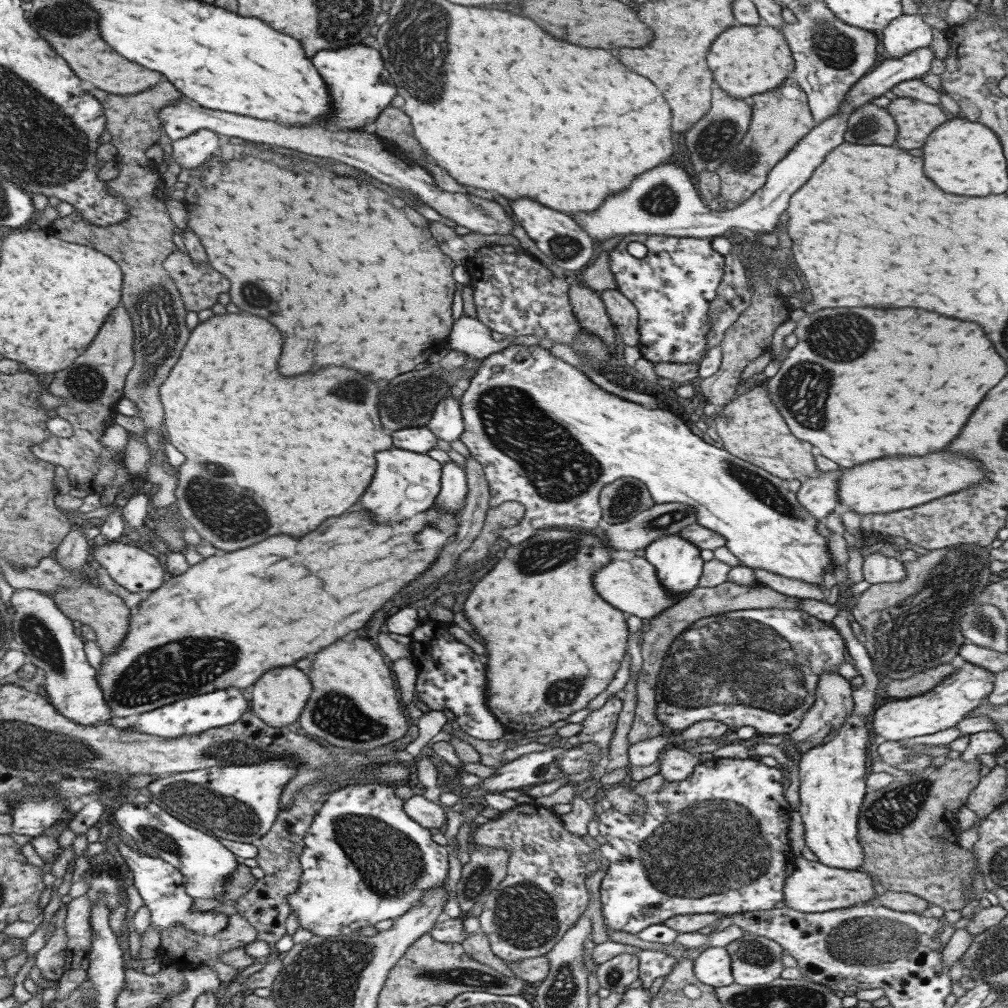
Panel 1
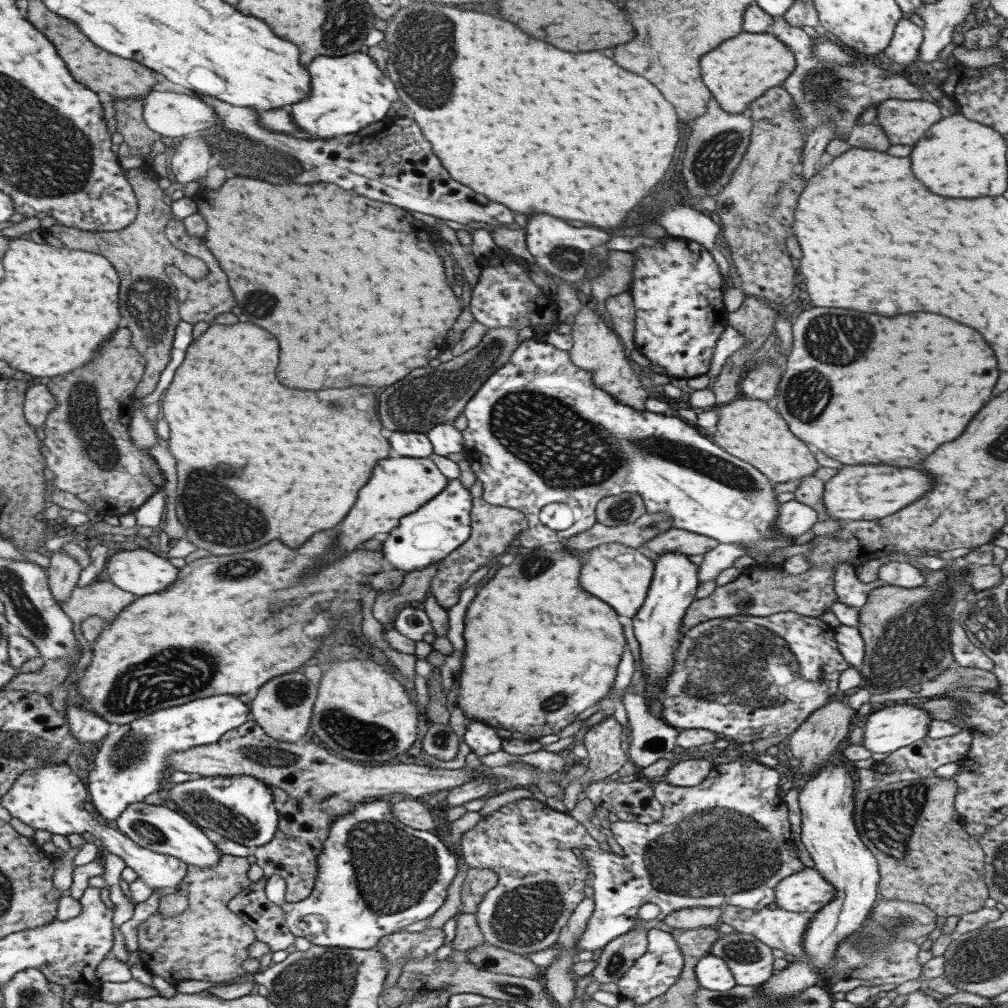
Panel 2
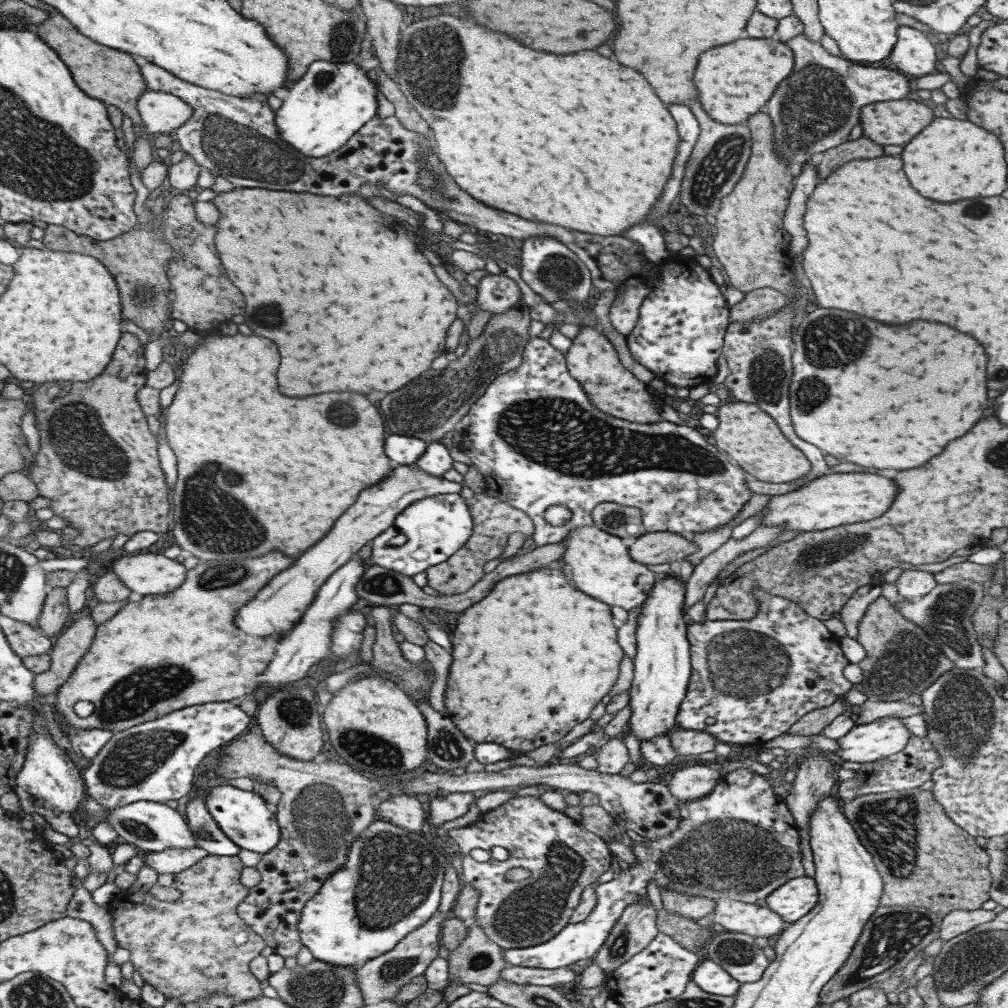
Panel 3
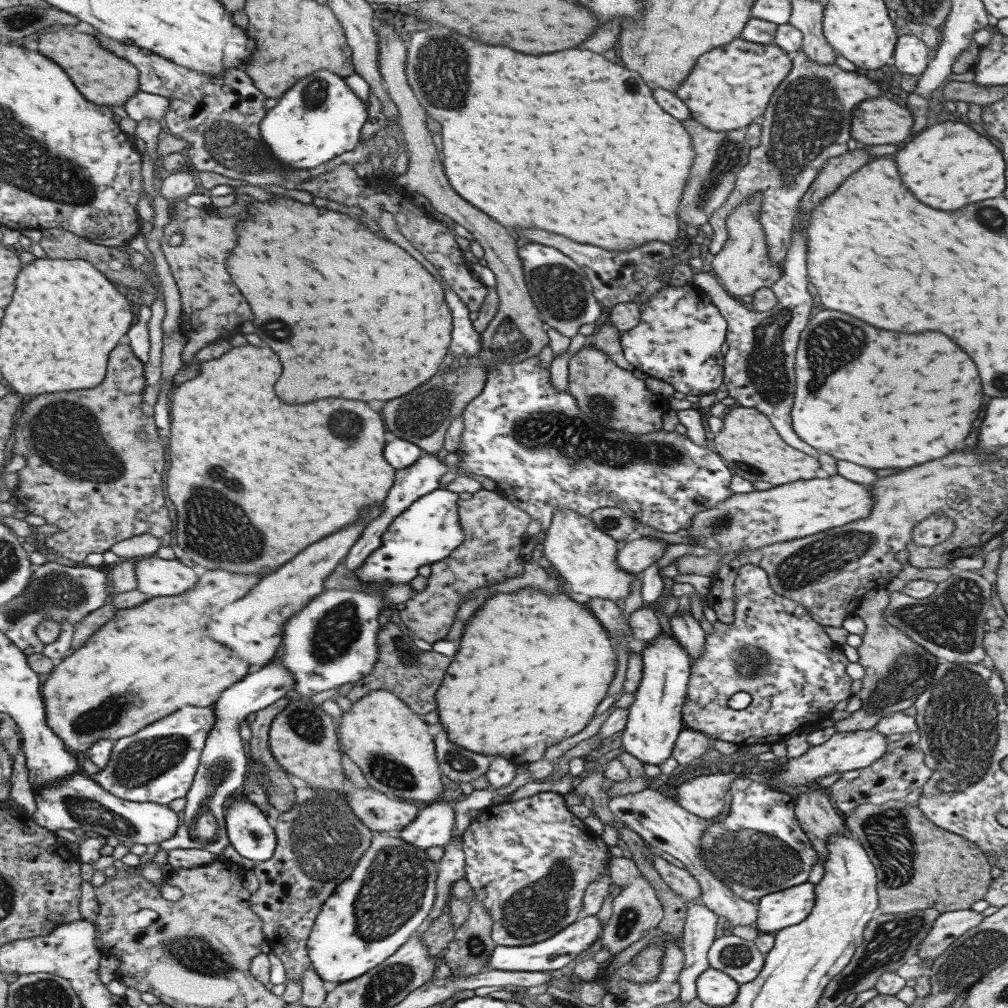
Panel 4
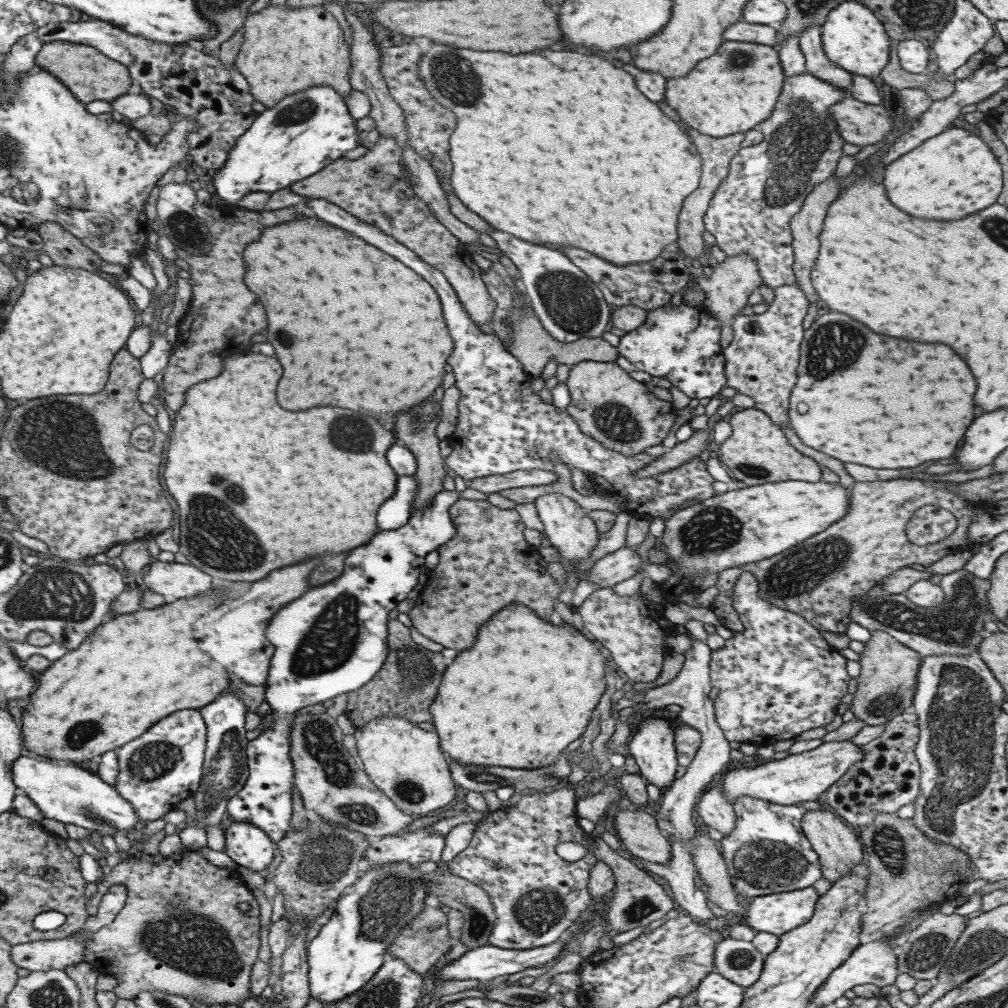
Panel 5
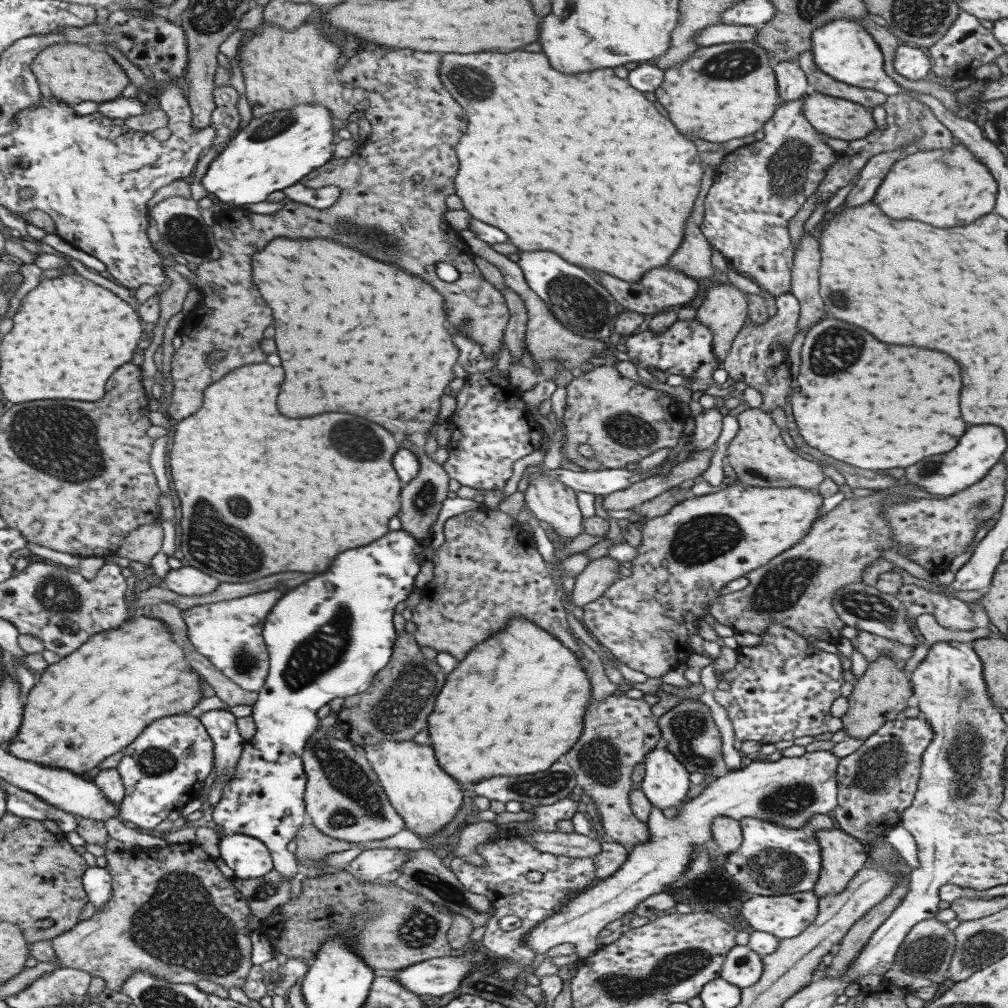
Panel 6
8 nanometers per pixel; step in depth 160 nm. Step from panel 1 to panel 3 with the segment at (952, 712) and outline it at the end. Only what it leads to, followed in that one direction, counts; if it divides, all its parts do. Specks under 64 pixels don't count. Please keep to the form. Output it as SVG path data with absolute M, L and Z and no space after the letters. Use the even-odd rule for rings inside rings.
M881 717L868 723L854 724L849 729L849 732L846 732L841 738L836 739L839 751L833 753L839 756L843 762L849 761L865 764L877 759L884 759L886 756L903 750L911 735L904 727L901 717Z

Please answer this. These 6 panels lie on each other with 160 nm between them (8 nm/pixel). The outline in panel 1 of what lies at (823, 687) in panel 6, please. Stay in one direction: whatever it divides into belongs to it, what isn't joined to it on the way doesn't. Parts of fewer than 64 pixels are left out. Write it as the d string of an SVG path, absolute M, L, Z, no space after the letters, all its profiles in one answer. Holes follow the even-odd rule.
M750 608L747 610L741 609L740 611L722 612L721 614L696 620L671 641L666 650L666 655L663 657L656 684L655 718L659 721L659 724L662 724L663 728L672 732L680 732L697 721L714 720L718 723L723 723L729 728L729 731L735 731L740 726L751 726L751 728L754 728L755 734L759 733L758 735L754 735L754 737L777 734L787 735L799 726L803 715L807 712L809 706L813 704L814 690L819 675L822 672L837 673L837 665L847 659L845 650L844 640L839 636L839 633L833 628L830 622L823 622L803 612L801 609Z

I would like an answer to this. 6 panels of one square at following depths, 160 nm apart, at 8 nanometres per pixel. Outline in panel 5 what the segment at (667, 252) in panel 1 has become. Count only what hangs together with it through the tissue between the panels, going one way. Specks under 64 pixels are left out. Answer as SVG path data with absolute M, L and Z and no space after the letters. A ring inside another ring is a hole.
M665 305L647 311L645 322L619 337L616 350L636 372L667 378L672 386L691 398L718 396L725 386L724 360L719 346L721 324L702 307Z

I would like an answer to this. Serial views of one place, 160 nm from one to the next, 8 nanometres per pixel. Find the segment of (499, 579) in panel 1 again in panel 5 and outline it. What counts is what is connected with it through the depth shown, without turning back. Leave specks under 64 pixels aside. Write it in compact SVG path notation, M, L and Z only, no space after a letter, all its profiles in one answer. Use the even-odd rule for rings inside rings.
M511 603L506 607L494 612L477 631L477 638L473 646L469 646L446 666L443 671L441 684L437 687L437 692L430 704L429 712L432 716L434 731L437 732L438 745L446 758L453 759L461 766L489 766L493 768L513 768L513 770L531 770L547 767L557 758L564 748L585 732L585 727L589 722L589 717L596 713L595 705L599 702L601 694L605 689L605 672L612 667L609 655L606 654L603 646L597 646L597 642L587 639L575 628L561 622L558 625L548 623L535 616L530 608L520 604Z

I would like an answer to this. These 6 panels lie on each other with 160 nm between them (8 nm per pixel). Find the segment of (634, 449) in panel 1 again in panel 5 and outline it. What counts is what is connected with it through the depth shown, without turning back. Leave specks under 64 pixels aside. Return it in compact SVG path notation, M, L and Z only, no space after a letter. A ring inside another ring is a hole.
M313 198L307 200L307 206L313 210L317 218L335 224L347 232L353 232L367 244L397 258L407 268L415 270L437 292L447 330L453 338L453 350L449 354L447 364L453 368L454 385L460 392L459 400L455 403L458 410L455 430L446 440L451 452L443 459L443 463L456 475L461 476L464 482L517 470L537 469L552 472L552 456L556 456L556 460L567 468L568 472L569 468L577 468L588 479L589 476L599 476L609 482L611 489L608 492L626 498L621 510L633 519L652 521L654 518L662 518L665 521L674 511L685 508L684 502L695 504L715 494L714 480L705 469L705 461L698 456L652 477L634 477L640 468L653 462L656 457L643 451L625 456L606 449L601 443L579 432L577 424L566 410L558 411L552 404L541 401L539 395L530 390L531 377L523 370L522 365L505 351L503 344L494 334L479 331L469 320L452 287L439 269L421 262L413 252L397 244L394 238L385 236L381 230L373 226L365 226L365 222L357 218L351 218L332 202Z

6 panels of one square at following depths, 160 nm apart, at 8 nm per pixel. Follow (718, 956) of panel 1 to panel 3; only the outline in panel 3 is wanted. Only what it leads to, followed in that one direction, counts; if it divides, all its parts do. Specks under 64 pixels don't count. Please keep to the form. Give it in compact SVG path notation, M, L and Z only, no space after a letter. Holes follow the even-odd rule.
M707 958L701 959L690 974L690 980L702 991L717 996L734 996L740 987L740 982L731 978L721 966Z

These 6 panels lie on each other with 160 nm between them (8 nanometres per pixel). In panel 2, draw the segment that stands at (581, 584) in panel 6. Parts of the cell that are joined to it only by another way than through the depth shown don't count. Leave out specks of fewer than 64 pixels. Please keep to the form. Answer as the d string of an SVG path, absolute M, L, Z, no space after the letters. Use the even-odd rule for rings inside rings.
M673 527L643 543L647 550L651 550L657 555L669 551L687 556L705 554L717 545L718 542L709 537Z

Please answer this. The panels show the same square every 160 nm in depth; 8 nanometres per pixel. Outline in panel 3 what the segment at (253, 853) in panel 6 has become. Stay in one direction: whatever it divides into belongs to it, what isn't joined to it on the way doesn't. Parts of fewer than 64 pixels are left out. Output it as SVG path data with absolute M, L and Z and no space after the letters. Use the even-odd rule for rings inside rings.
M233 786L205 788L203 805L216 821L223 835L241 850L265 854L279 841L280 830L274 814L267 810L265 800L255 792L245 792Z

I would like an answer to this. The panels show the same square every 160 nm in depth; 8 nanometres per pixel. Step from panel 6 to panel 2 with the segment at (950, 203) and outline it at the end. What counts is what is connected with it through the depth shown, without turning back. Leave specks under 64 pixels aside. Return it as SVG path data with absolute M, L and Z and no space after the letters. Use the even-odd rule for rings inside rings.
M959 112L933 124L921 140L913 146L911 170L929 192L945 198L977 198L977 196L999 196L1007 190L1005 170L1005 142L991 128L965 120Z

